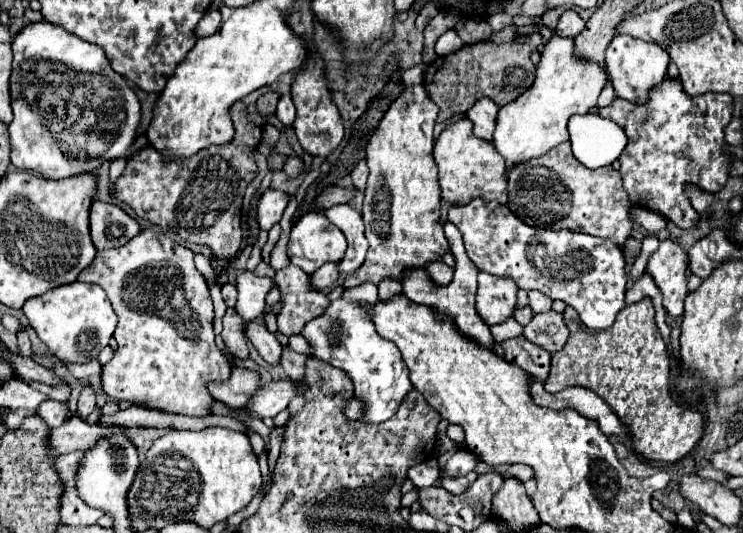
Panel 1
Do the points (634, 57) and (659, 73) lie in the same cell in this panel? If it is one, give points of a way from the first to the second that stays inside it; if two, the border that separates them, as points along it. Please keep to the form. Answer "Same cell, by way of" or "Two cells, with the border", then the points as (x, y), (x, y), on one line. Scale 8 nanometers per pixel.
Same cell, by way of (636, 55)

